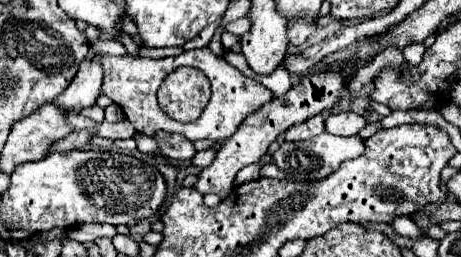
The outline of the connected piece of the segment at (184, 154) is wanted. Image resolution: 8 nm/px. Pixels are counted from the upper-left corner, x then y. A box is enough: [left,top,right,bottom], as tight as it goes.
[154,132,196,160]

